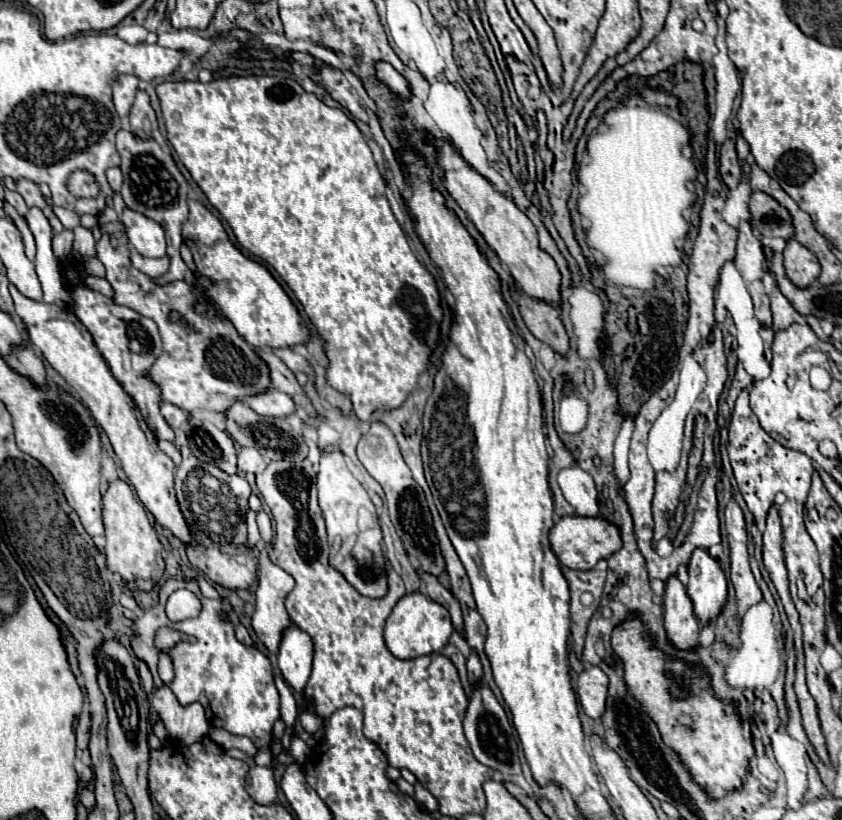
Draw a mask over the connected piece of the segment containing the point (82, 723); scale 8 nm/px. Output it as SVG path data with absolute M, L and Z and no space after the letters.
M86 712L80 714L78 728L76 728L76 740L78 740L78 748L80 750L88 748L88 740L90 740L90 714L86 714Z

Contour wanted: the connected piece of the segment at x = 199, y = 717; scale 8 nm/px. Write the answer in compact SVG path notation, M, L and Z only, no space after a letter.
M168 686L154 690L152 706L160 714L168 734L176 740L182 740L184 744L202 740L202 736L206 736L210 730L202 704L178 704L178 698L170 692Z

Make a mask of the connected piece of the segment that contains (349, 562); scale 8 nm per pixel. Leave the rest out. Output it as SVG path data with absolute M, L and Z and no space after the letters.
M340 450L320 452L320 472L318 472L318 502L326 520L328 544L330 544L330 564L364 596L382 598L386 594L386 574L384 574L384 552L380 548L380 526L372 500L368 498L364 486L350 472Z

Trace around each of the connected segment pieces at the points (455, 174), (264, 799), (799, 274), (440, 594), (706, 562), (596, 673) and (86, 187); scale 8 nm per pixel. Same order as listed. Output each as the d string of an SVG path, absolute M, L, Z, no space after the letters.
M448 144L438 146L440 166L446 174L446 188L450 196L468 212L470 220L482 232L486 242L496 250L500 262L510 270L518 288L526 292L526 296L542 296L542 300L554 300L554 306L562 304L560 296L560 280L562 274L548 252L544 252L538 244L538 234L532 222L526 218L524 212L512 200L506 200L486 178L482 178L474 168L466 164L462 156L458 156Z
M252 766L246 776L250 796L260 804L272 804L278 798L278 786L274 780L274 772L264 766Z
M788 240L786 242L784 268L786 268L788 278L800 288L812 286L818 280L818 276L820 276L818 258L806 246L802 246L796 240Z
M424 572L424 574L420 574L420 578L422 578L422 584L426 584L428 596L432 596L432 600L436 600L438 604L446 606L448 612L450 612L450 616L452 616L454 626L456 626L458 630L462 630L462 612L460 612L460 602L454 598L454 594L452 594L448 588L444 588L436 576L430 576L430 574Z
M696 548L688 562L688 596L700 622L708 622L720 614L726 604L728 580L722 564L704 548Z
M588 666L576 684L578 702L588 718L602 718L606 710L606 694L608 694L608 676L598 666Z
M82 170L72 172L66 186L78 198L94 198L94 196L98 196L98 182L94 180L94 176L90 176L90 172L82 172Z

